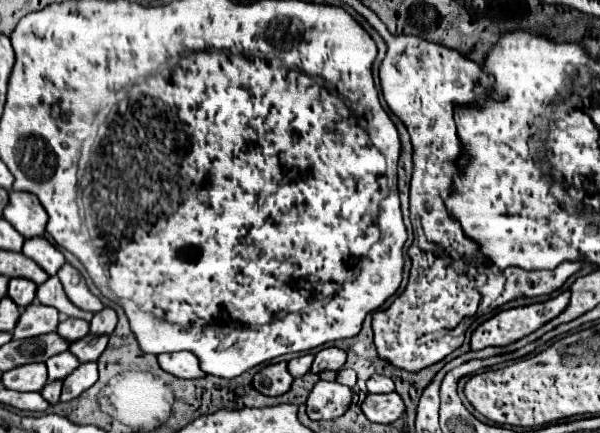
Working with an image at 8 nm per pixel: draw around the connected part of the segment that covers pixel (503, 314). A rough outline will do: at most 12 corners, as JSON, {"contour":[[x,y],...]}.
{"contour":[[571,292],[501,310],[471,336],[471,350],[509,346],[557,318]]}

